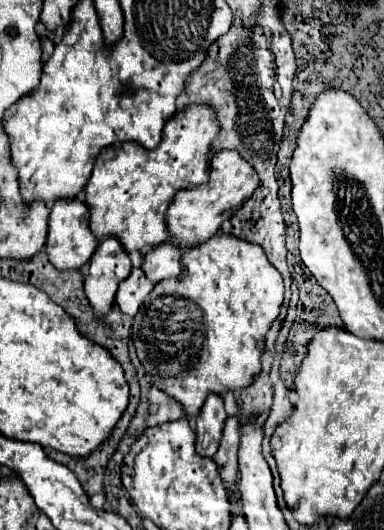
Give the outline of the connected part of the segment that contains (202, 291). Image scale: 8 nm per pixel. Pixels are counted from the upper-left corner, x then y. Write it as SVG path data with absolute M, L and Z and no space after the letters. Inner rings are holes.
M221 230L209 242L199 244L195 250L183 250L181 266L183 266L181 276L155 284L143 308L137 312L133 320L133 342L137 348L137 356L145 366L147 380L155 388L173 396L183 406L185 412L199 414L195 420L197 452L203 456L213 456L217 452L223 422L227 418L223 398L217 394L221 394L223 388L237 390L249 386L255 374L259 374L261 370L259 358L263 354L265 334L271 322L277 318L279 306L283 302L283 278L279 270L267 260L259 244L235 238L233 234L225 234ZM163 302L195 302L195 306L201 310L201 320L197 322L193 318L185 318L185 312L175 310L175 304L167 308Z

